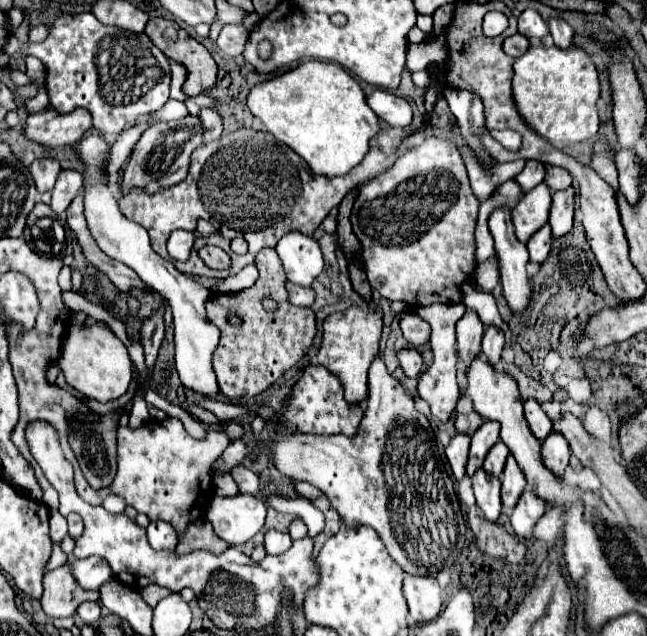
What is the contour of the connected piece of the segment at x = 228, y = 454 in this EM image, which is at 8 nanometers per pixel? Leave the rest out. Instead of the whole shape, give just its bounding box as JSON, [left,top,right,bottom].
[214,439,246,471]

